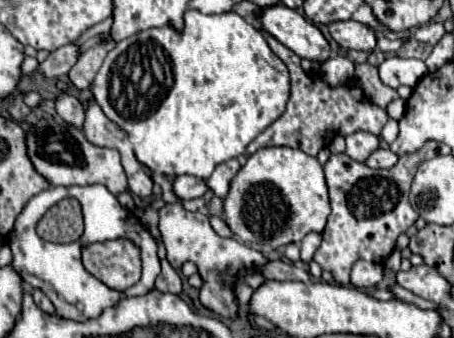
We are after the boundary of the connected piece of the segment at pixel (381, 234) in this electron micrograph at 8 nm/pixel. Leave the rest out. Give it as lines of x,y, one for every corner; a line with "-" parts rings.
333,154
325,164
325,178
331,198
331,214
323,230
323,240
315,252
315,262
329,270
337,284
349,286
349,272
357,260
383,264
393,252
397,236
417,222
417,212
409,204
409,188
423,154
403,154
389,170
373,170
351,160
347,154

